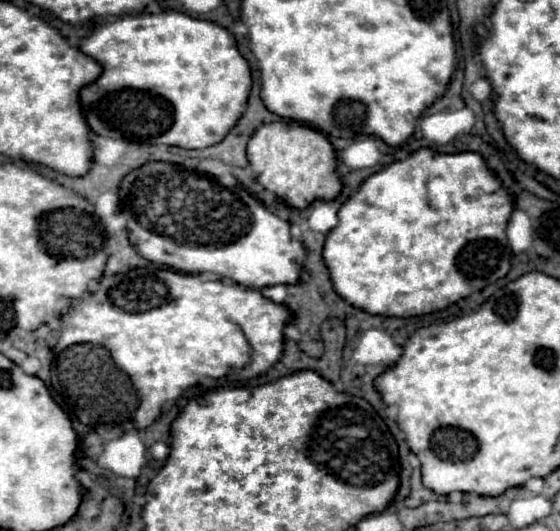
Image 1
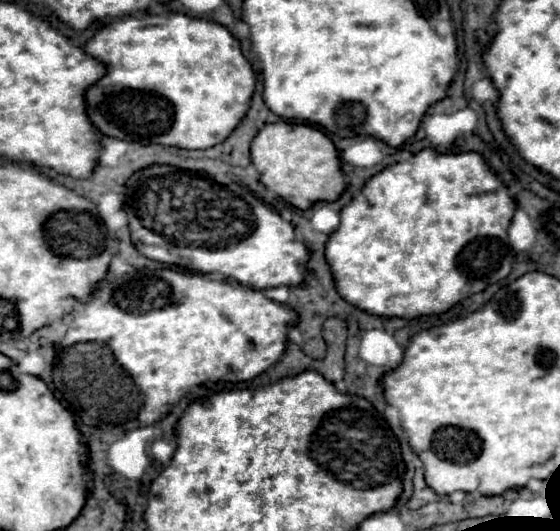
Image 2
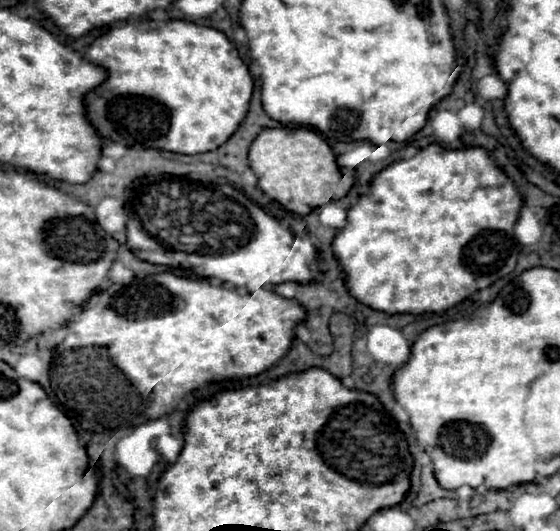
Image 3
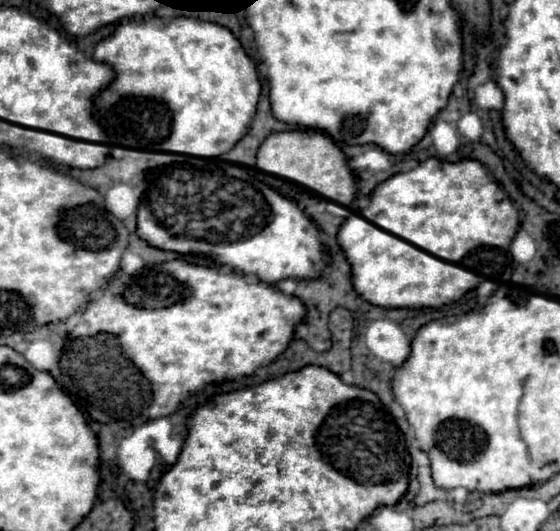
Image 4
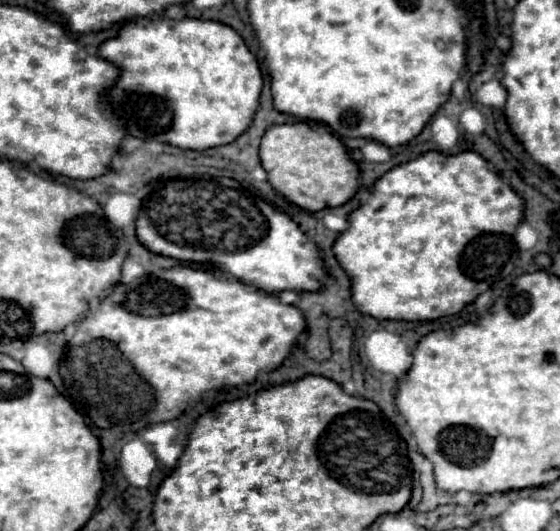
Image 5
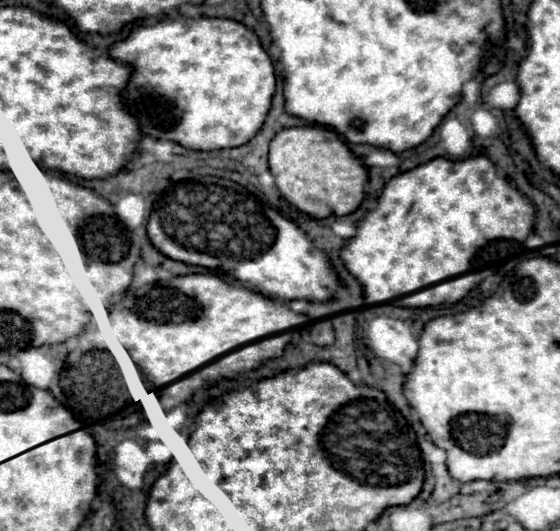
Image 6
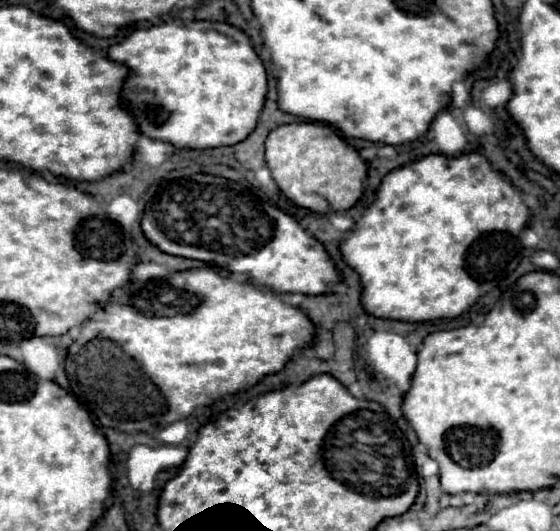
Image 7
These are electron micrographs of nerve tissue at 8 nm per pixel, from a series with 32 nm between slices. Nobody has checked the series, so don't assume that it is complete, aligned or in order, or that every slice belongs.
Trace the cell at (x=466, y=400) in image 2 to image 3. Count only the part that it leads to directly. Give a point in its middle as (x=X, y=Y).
(x=498, y=397)

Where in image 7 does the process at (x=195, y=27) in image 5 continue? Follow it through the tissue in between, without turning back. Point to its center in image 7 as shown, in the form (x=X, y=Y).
(x=195, y=83)

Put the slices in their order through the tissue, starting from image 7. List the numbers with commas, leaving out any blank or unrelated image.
7, 6, 5, 4, 3, 2, 1

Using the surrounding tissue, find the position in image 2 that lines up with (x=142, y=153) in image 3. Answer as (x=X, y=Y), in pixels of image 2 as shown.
(x=147, y=148)

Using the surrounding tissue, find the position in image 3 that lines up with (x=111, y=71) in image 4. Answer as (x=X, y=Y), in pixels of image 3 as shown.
(x=108, y=73)

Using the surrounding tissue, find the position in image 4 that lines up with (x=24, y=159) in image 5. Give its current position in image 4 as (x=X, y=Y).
(x=27, y=148)

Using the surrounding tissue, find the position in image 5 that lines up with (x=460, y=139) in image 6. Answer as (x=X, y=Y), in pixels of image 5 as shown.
(x=452, y=135)

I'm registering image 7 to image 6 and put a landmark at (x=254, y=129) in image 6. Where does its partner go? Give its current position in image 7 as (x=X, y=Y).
(x=246, y=127)

